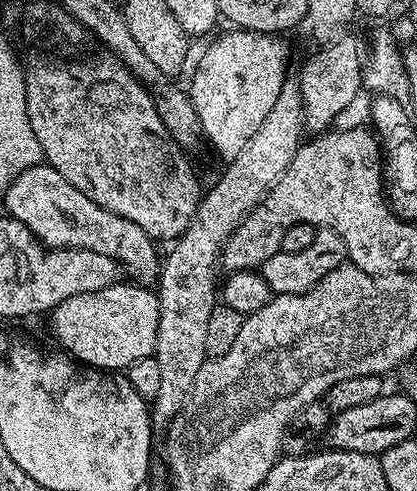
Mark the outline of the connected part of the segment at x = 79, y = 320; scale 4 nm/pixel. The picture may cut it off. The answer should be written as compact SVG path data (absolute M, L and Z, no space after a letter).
M117 281L94 293L66 297L50 313L52 331L63 350L77 364L109 373L123 372L134 361L156 354L160 297L155 290L135 282Z

